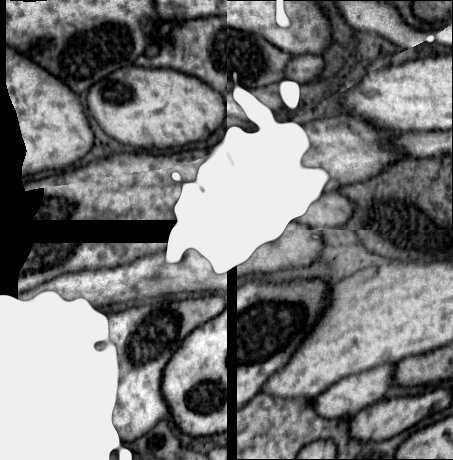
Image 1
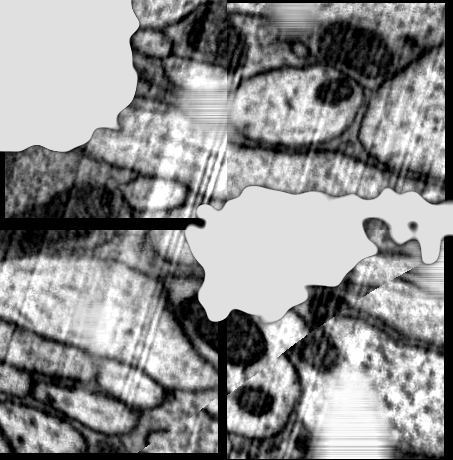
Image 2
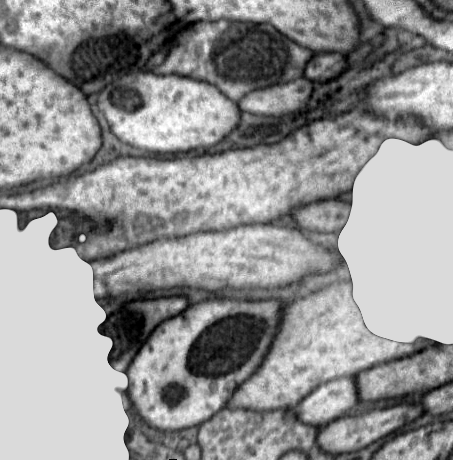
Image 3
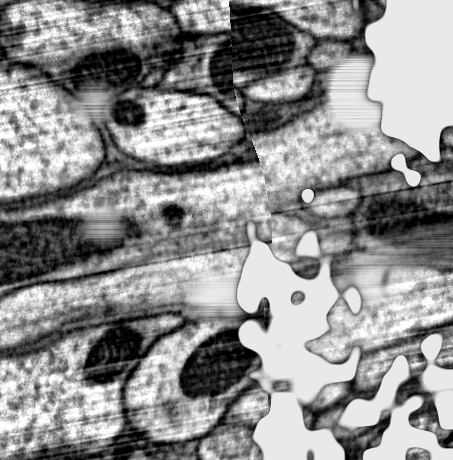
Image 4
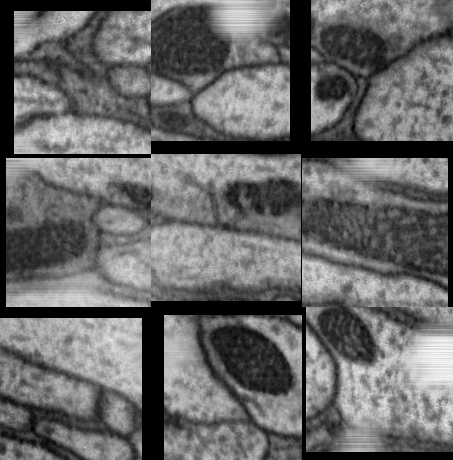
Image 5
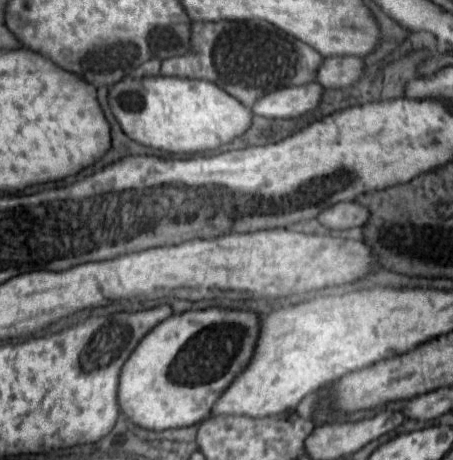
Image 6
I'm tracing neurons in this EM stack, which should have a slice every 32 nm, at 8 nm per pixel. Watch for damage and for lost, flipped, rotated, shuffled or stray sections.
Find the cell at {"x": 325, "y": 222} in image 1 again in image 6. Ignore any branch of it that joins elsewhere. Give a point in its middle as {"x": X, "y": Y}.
{"x": 343, "y": 216}

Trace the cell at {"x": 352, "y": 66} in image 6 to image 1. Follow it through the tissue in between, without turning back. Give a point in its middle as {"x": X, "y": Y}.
{"x": 305, "y": 69}

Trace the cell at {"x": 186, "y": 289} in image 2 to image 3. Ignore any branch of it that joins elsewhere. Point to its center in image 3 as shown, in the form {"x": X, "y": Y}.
{"x": 192, "y": 364}

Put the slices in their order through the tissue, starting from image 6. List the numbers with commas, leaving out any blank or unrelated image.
6, 5, 4, 3, 2, 1

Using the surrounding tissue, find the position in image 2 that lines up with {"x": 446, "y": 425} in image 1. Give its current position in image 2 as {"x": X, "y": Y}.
{"x": 34, "y": 415}

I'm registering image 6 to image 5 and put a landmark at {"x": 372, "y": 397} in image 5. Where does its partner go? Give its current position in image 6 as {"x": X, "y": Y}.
{"x": 84, "y": 406}

